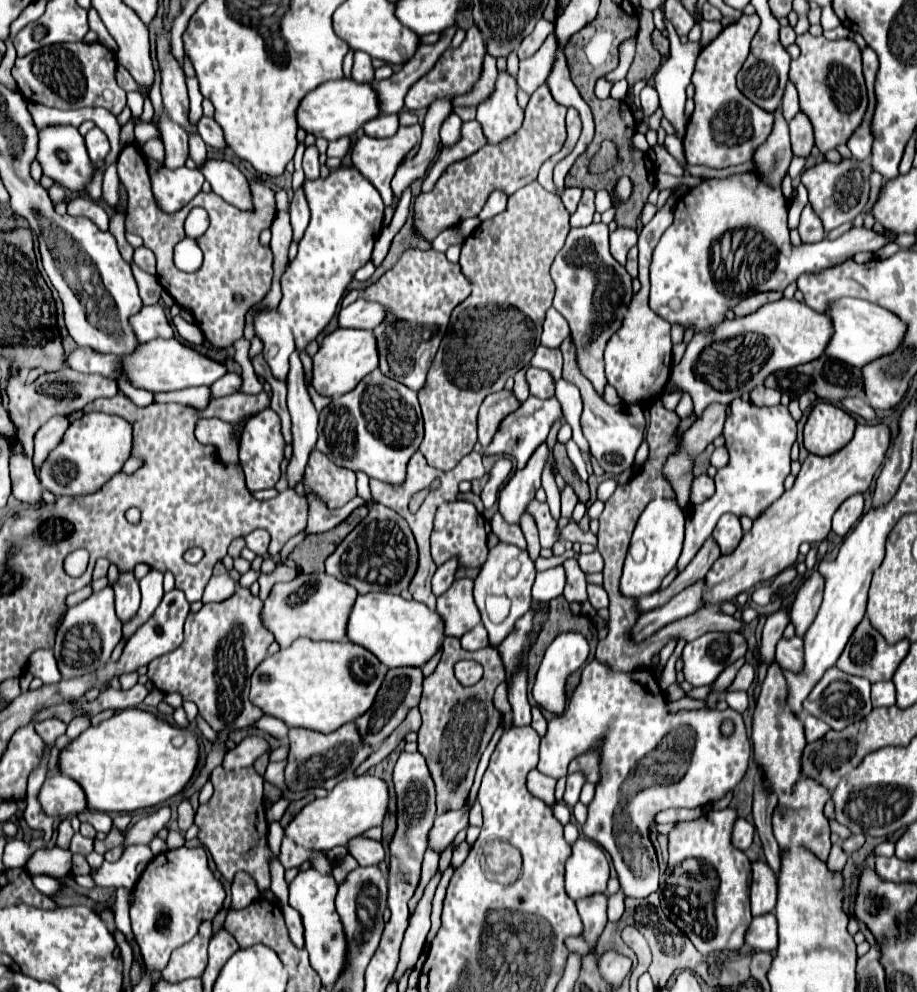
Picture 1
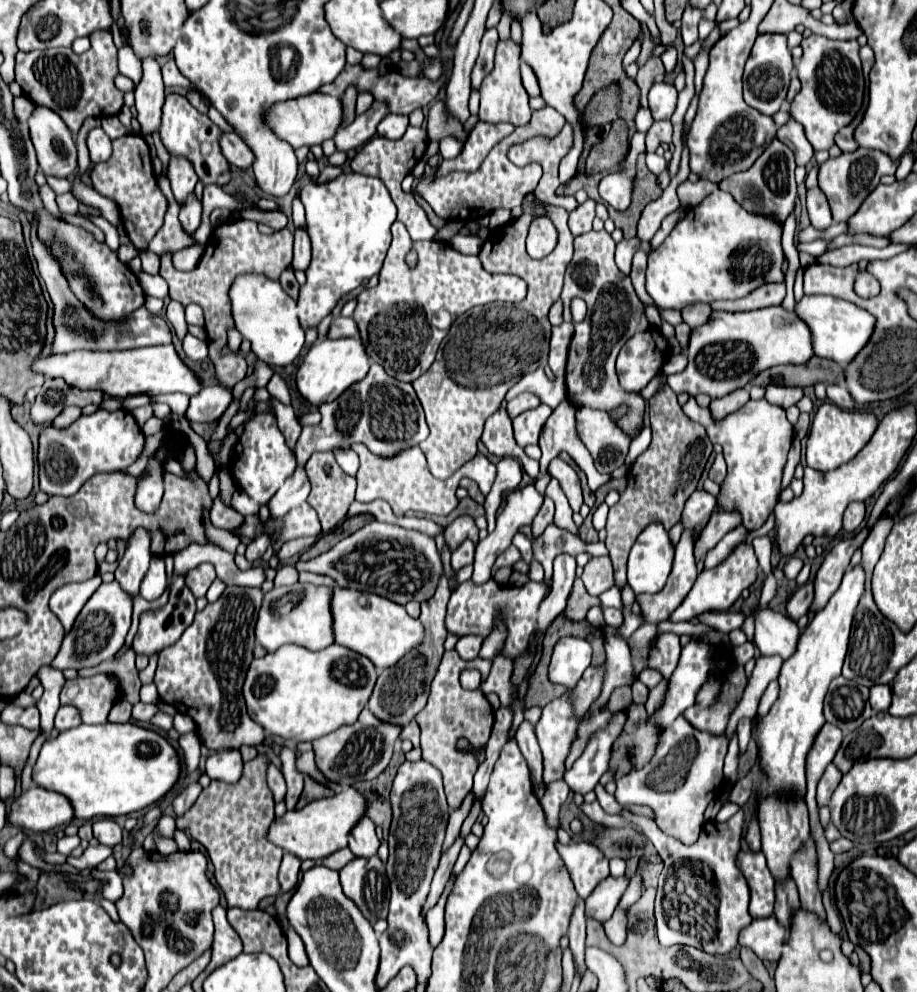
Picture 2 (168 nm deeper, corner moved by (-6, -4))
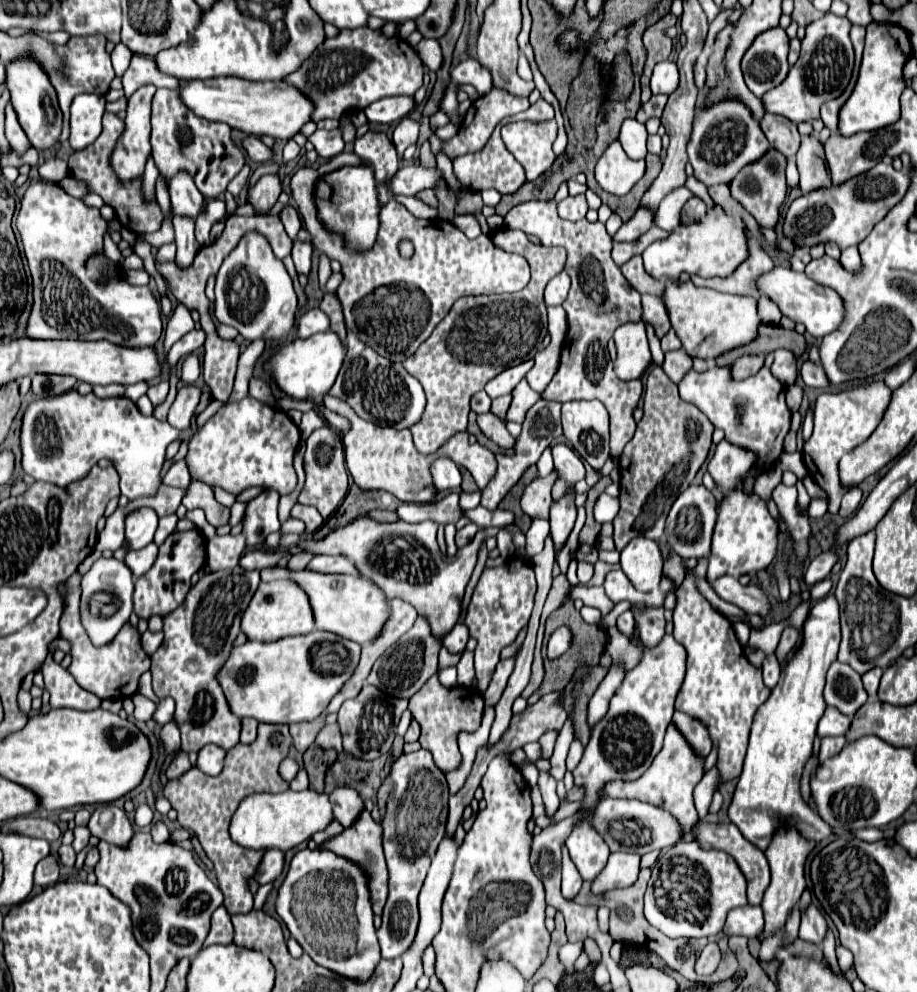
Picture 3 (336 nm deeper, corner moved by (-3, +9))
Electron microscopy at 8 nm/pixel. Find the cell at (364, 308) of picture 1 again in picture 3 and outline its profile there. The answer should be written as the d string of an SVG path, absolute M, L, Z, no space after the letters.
M308 309L296 323L296 337L308 339L314 333L324 333L330 329L328 317L320 309Z

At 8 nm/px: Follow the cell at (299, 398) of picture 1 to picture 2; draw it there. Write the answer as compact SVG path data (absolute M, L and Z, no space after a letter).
M297 466L295 474L291 474L291 478L287 478L287 482L283 482L279 492L269 500L271 516L279 518L279 516L287 514L291 508L303 504L309 496L309 488L311 488L311 484L309 484L305 466Z

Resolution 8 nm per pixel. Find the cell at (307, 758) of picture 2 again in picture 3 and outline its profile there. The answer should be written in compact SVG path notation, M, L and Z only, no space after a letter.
M326 725L326 727L318 733L316 743L318 743L322 749L334 747L336 751L342 751L342 737L340 737L338 725Z

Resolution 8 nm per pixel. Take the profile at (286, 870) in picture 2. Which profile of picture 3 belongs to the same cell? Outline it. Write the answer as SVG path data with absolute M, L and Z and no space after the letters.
M272 849L262 857L254 879L258 881L258 885L272 883L282 873L282 867L284 867L284 853L280 853L278 849Z

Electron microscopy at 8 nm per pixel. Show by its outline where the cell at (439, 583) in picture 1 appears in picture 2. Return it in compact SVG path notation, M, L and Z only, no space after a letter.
M471 540L463 542L453 554L451 554L451 568L457 572L467 564L473 564L473 554L475 554L475 544Z

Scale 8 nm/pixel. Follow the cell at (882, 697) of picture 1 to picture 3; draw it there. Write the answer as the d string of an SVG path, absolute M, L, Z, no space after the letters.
M876 667L876 669L870 669L868 673L862 675L862 683L864 683L864 689L870 697L876 697L876 691L878 691L878 683L880 683L880 677L882 677L882 669Z

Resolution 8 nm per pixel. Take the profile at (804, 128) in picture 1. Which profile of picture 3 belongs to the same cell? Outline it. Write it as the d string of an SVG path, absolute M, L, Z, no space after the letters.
M766 113L760 119L760 127L762 127L766 139L770 141L770 147L784 153L786 157L796 155L796 151L800 147L800 133L792 121L788 121L786 117L780 117L780 115Z

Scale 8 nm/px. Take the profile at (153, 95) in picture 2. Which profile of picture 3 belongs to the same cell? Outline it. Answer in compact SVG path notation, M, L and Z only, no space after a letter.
M154 85L140 87L126 107L126 129L112 151L110 165L118 181L128 183L144 173L144 165L150 157L150 101L156 93Z

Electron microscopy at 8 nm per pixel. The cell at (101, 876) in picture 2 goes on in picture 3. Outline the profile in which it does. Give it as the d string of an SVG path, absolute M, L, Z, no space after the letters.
M62 845L58 849L58 857L63 865L73 867L76 861L76 853L72 845Z

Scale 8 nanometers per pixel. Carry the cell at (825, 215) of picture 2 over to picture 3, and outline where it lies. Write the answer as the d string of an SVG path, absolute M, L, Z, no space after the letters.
M814 133L802 137L802 145L796 153L796 165L800 171L802 193L832 185L826 157L824 157L824 145L820 143L820 139Z

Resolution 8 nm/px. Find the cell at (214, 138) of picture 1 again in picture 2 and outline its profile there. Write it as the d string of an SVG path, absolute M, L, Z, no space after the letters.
M223 132L219 144L221 144L223 156L229 160L229 164L233 164L237 168L249 168L253 164L253 152L237 134Z

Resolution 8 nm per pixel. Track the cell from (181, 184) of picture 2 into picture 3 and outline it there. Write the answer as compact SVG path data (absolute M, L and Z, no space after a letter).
M182 171L170 183L170 201L172 201L172 213L174 215L196 219L202 211L204 197L196 189L192 177L186 171Z

